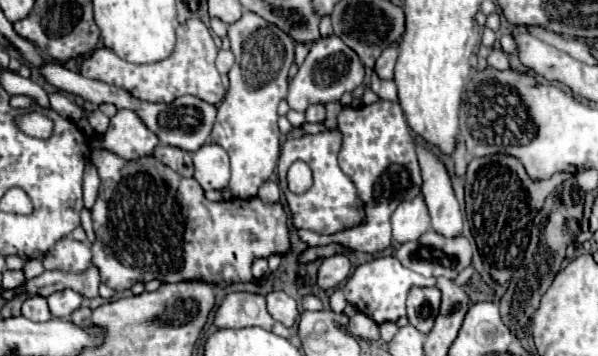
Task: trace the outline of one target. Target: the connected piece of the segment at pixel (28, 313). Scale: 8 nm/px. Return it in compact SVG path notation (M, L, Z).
M32 295L24 301L22 315L28 319L34 319L34 321L50 321L52 319L52 313L48 309L48 301L40 295Z

